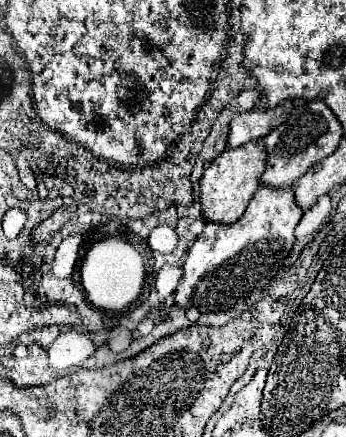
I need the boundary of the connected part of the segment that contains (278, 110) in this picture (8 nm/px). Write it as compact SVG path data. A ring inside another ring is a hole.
M279 105L275 109L251 109L247 113L241 113L233 117L229 123L229 135L227 135L227 147L235 149L249 141L257 141L267 135L267 131L273 131L279 123L285 121L289 107Z

